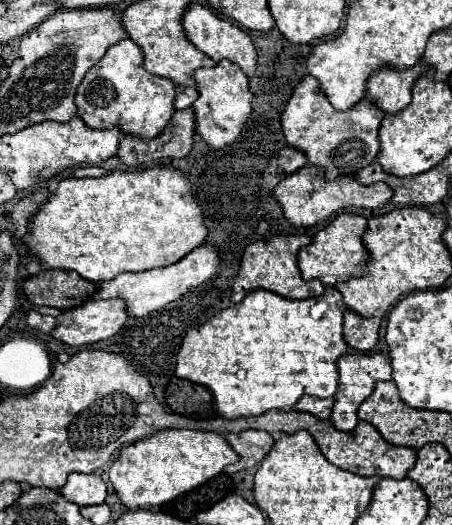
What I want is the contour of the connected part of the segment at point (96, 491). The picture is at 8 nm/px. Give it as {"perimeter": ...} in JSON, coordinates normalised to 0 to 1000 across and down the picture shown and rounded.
{"perimeter":[[[157,901],[148,909],[148,920],[135,931],[135,943],[148,947],[148,954],[162,954],[162,958],[170,958],[179,966],[219,962],[219,958],[232,958],[237,924],[210,901],[201,901],[201,905]]]}

